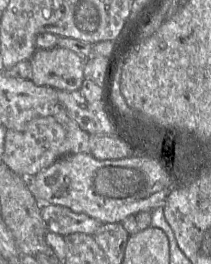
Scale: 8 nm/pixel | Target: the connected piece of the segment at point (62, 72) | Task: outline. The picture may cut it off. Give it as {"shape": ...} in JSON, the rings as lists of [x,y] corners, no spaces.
{"shape":[[[67,48],[36,49],[30,63],[31,80],[38,86],[75,91],[84,80],[85,59]]]}

